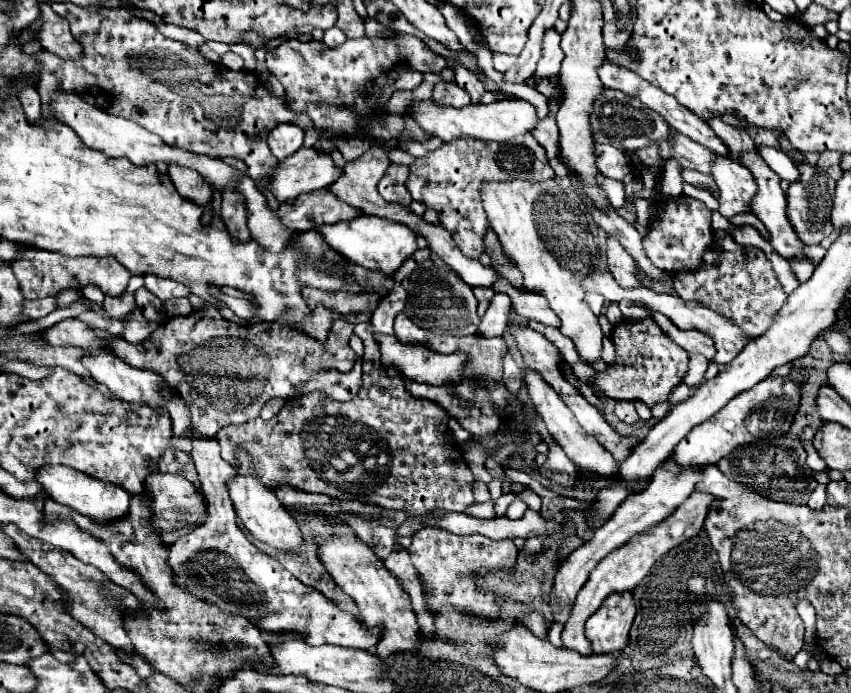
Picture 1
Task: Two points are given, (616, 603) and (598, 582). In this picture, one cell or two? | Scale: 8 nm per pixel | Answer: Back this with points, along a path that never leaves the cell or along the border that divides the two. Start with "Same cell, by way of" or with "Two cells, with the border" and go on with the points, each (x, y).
Two cells, with the border (593, 654), (591, 640), (585, 634), (587, 620), (601, 607), (607, 596), (615, 592), (632, 591)

